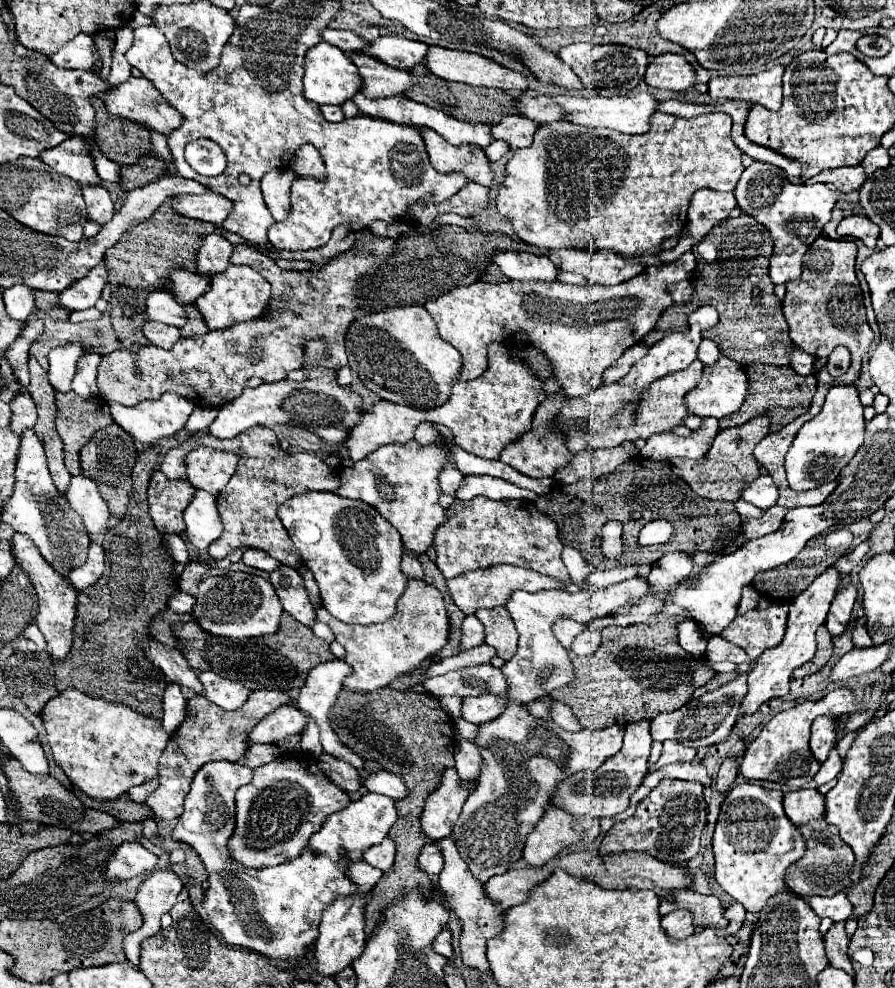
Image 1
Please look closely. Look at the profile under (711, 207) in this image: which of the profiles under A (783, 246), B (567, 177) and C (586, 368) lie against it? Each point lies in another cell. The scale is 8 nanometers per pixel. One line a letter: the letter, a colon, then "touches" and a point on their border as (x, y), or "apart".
A: touches (735, 199)
B: touches (701, 189)
C: touches (679, 257)

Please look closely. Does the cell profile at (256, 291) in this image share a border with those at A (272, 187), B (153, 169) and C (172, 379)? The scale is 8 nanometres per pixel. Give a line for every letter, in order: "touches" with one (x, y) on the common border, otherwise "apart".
A: apart
B: apart
C: touches (267, 301)

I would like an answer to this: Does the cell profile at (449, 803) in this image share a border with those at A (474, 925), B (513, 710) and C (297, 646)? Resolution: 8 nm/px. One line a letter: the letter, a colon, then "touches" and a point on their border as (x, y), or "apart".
A: touches (440, 837)
B: touches (462, 805)
C: apart

